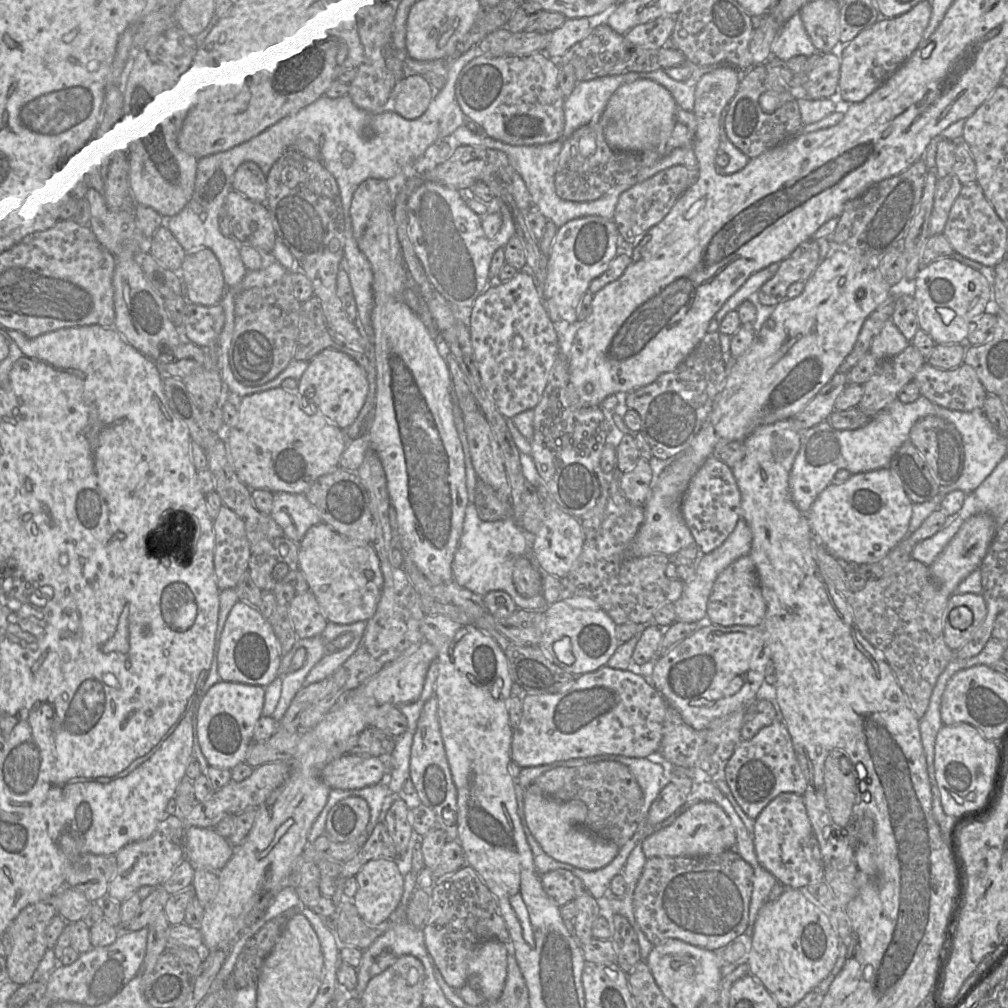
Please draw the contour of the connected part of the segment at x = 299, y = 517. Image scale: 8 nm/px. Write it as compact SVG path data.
M274 492L271 517L283 530L284 536L299 543L306 531L322 522L318 510L304 494Z

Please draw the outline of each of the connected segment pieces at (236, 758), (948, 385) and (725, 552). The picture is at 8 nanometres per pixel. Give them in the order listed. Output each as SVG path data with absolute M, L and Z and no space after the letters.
M217 681L203 695L196 714L197 739L204 758L211 767L231 770L245 761L253 742L254 727L262 716L265 689L249 685Z
M925 363L913 381L922 396L944 408L957 411L984 409L987 391L968 364L940 369Z
M743 518L737 522L734 530L727 539L712 552L702 554L696 562L696 571L691 581L684 582L681 597L673 604L676 613L676 622L699 622L707 621L706 609L708 598L711 594L713 584L718 575L738 558L750 554L752 547L752 532Z

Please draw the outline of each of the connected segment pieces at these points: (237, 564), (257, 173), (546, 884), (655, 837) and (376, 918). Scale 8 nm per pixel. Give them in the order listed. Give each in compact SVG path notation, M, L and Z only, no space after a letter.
M224 506L213 520L214 569L219 590L234 589L240 578L248 571L251 555L243 520Z
M252 159L243 161L237 167L232 179L232 188L255 202L266 201L266 175Z
M553 870L540 876L545 893L559 906L574 901L585 890L582 881L568 870Z
M699 802L681 814L673 823L642 841L645 857L698 857L716 855L735 847L735 829L725 811L715 802Z
M390 858L373 859L362 866L355 875L358 889L353 897L353 903L366 923L378 925L388 920L400 903L406 873L399 860Z

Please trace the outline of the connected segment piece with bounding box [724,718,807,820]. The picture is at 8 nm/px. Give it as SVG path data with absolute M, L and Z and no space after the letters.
M780 718L759 730L752 739L740 741L726 763L724 778L739 806L753 820L781 793L803 795L807 788L791 736Z

